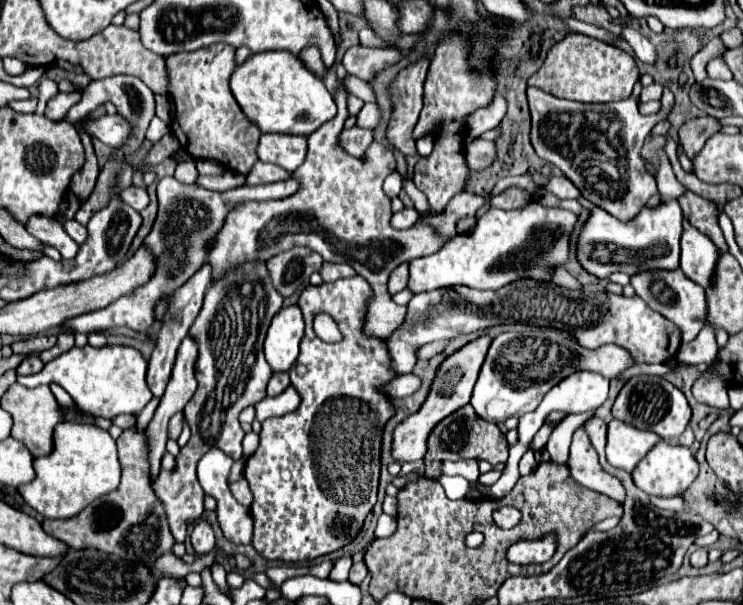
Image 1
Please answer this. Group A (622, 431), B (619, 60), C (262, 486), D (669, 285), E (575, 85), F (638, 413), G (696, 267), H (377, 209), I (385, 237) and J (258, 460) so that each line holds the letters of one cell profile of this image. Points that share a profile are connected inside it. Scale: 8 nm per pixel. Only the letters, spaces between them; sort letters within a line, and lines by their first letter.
A
B E
C J
D
F
G
H I

